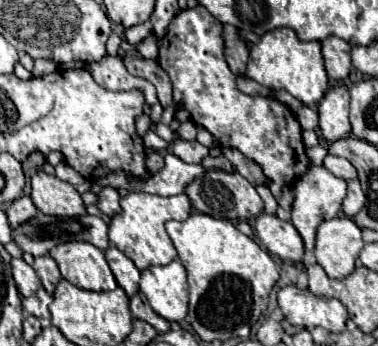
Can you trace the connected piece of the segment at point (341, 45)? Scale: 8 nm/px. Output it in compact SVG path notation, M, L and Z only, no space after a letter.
M330 36L322 42L322 56L324 56L324 68L328 78L332 80L344 80L350 74L350 44L342 38Z

